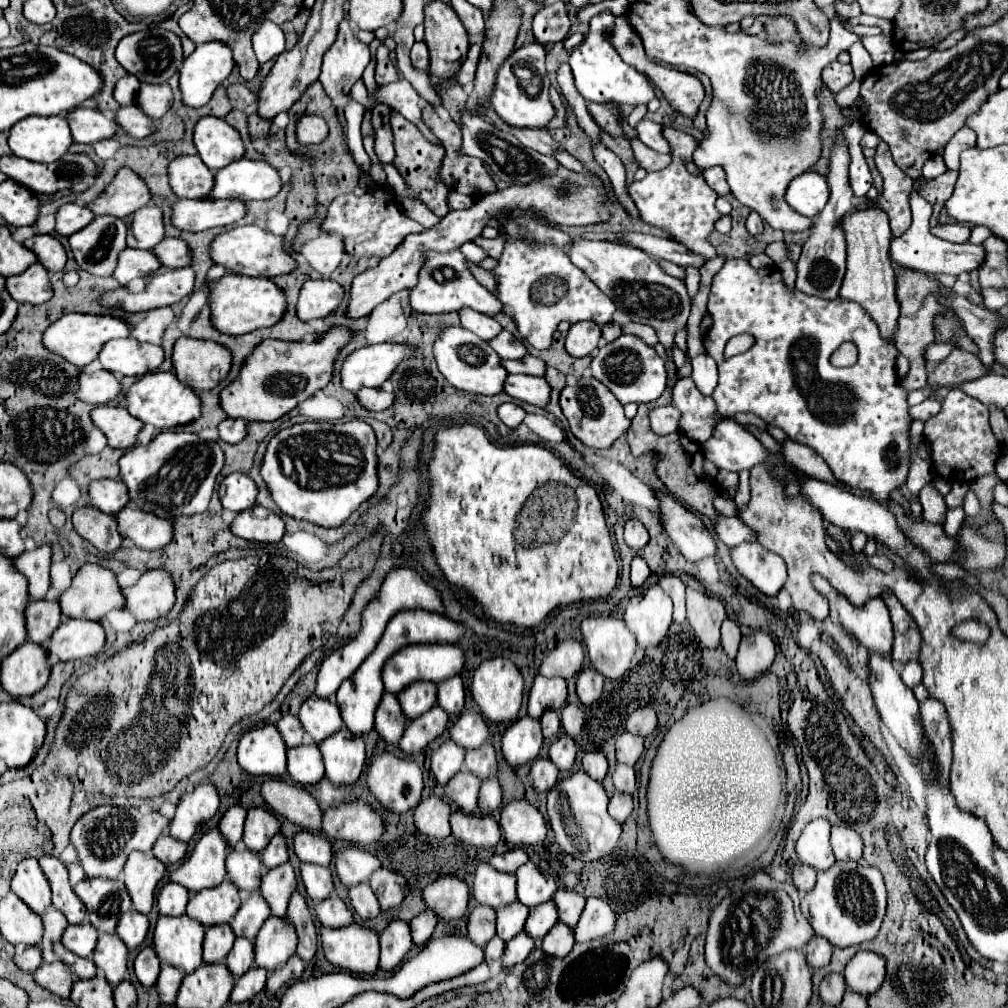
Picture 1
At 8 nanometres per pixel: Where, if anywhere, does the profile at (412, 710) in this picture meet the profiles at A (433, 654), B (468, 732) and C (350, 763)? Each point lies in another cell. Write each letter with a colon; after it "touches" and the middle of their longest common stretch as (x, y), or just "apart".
A: touches (417, 681)
B: apart
C: apart

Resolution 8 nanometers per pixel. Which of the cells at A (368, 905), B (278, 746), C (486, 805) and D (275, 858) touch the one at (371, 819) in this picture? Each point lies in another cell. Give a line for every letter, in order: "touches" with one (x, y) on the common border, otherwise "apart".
A: apart
B: apart
C: apart
D: apart

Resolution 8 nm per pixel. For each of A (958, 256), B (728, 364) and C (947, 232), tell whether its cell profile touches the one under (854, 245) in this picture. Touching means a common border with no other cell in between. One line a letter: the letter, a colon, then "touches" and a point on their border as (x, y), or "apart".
A: touches (888, 250)
B: touches (867, 313)
C: apart

